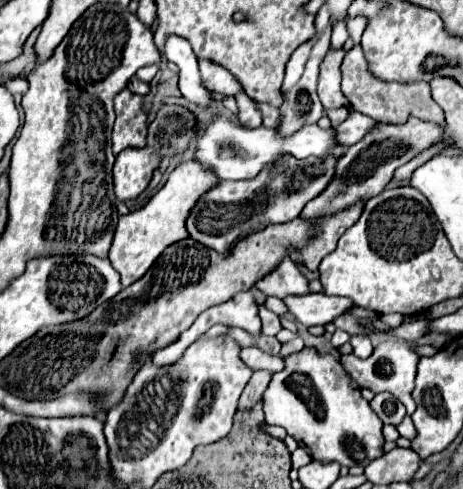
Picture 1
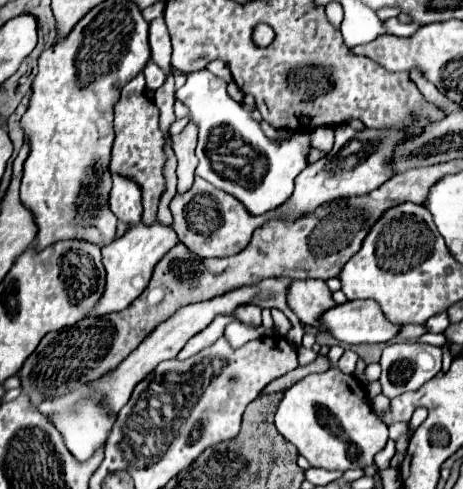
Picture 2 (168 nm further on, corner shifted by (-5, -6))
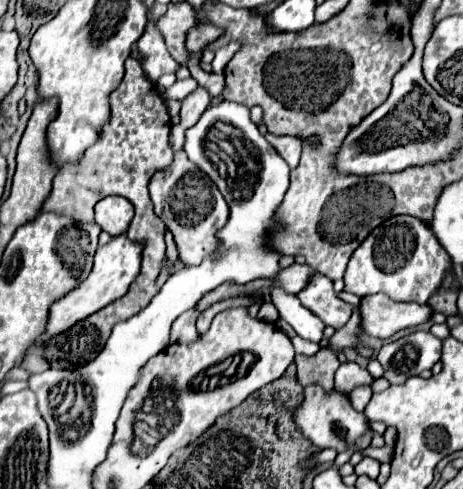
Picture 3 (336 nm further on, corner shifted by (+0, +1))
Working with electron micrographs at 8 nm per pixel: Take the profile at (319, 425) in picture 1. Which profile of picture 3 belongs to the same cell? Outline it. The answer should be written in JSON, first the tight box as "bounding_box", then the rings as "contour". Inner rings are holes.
{"bounding_box":[291,384,371,452],"contour":[[[309,384],[303,390],[303,400],[291,410],[291,418],[297,426],[297,430],[319,450],[333,448],[337,452],[343,452],[347,448],[353,448],[355,442],[371,428],[371,422],[363,416],[363,412],[357,412],[351,404],[349,398],[333,388],[327,392],[321,384]]]}

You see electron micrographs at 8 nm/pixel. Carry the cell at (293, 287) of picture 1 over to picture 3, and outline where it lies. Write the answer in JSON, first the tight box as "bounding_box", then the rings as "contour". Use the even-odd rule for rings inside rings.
{"bounding_box":[297,274,353,328],"contour":[[[313,274],[307,286],[297,294],[301,304],[309,308],[313,314],[317,314],[327,326],[341,328],[349,322],[353,314],[353,306],[343,302],[335,290],[333,282],[321,274]]]}

